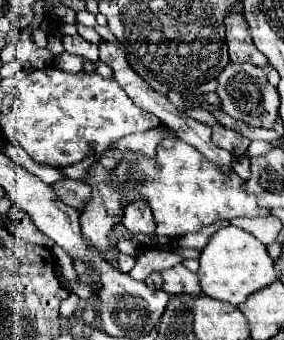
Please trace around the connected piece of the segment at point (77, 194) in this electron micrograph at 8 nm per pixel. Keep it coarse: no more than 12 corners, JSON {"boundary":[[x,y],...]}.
{"boundary":[[60,180],[52,188],[64,204],[82,210],[92,198],[90,184]]}

